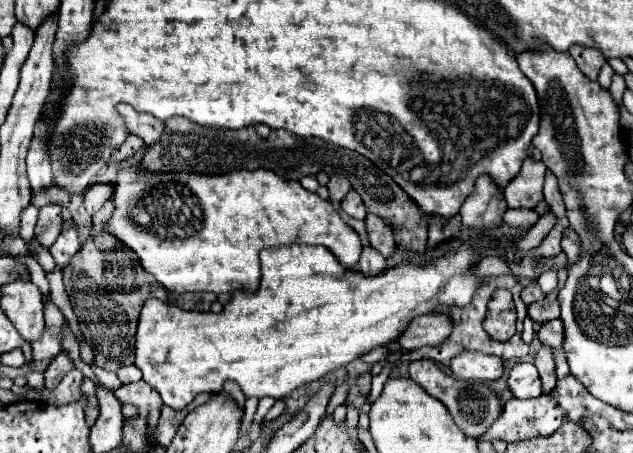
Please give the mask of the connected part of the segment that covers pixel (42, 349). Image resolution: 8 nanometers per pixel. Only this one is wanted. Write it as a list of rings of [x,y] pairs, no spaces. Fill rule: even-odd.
[[[46,330],[39,340],[31,344],[31,347],[32,363],[50,360],[58,354],[58,350],[62,350],[62,336],[50,336],[50,332]]]

